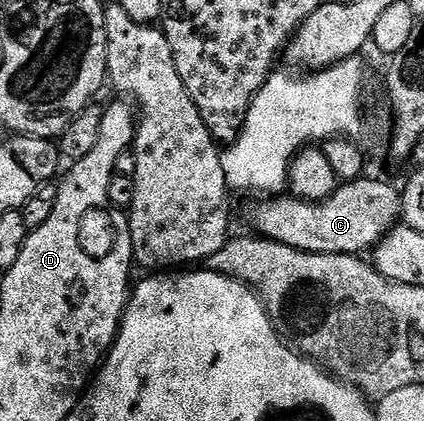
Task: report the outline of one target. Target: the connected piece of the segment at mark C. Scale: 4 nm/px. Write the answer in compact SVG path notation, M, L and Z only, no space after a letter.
M365 176L354 182L337 185L336 190L324 202L303 202L301 198L291 196L272 196L260 200L252 214L256 225L255 233L274 242L281 242L295 250L314 252L315 254L354 254L363 255L363 250L371 251L397 225L400 213L401 191L380 178Z

